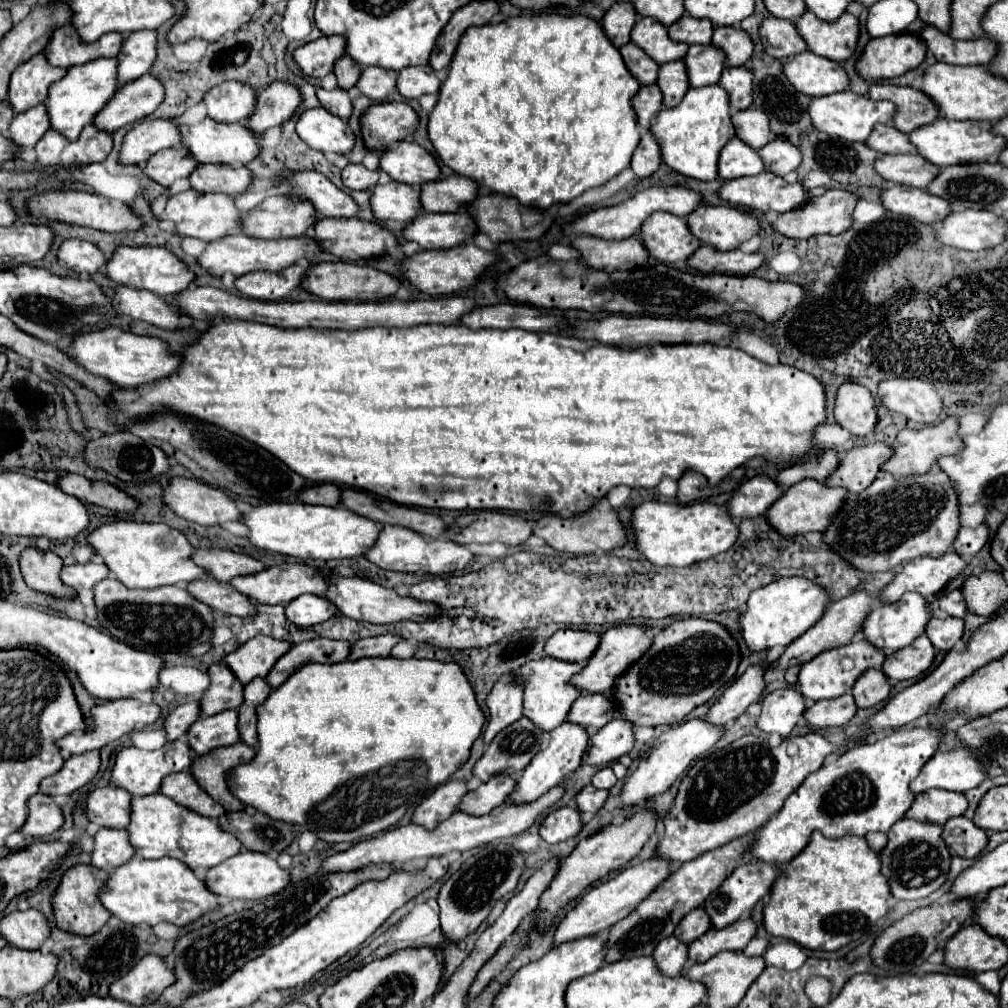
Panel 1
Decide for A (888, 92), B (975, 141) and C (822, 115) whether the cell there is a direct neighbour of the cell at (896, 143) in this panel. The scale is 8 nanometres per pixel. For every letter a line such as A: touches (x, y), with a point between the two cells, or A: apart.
A: touches (898, 130)
B: touches (912, 144)
C: touches (874, 126)

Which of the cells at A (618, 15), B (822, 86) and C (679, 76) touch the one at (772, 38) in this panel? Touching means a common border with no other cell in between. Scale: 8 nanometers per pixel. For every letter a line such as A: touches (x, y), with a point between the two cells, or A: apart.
A: apart
B: touches (794, 55)
C: apart

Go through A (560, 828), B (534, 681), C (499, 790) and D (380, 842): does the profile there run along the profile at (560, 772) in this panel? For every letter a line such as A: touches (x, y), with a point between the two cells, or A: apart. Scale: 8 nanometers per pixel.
A: apart
B: touches (558, 726)
C: touches (513, 789)
D: touches (537, 797)

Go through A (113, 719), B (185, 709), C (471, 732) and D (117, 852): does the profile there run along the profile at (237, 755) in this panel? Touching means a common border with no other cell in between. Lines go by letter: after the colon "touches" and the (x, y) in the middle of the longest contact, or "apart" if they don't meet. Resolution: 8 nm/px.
A: apart
B: apart
C: touches (228, 784)
D: apart

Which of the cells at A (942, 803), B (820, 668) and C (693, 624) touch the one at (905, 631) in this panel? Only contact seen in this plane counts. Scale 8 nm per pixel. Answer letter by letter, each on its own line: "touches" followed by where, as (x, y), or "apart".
A: apart
B: touches (874, 645)
C: apart

